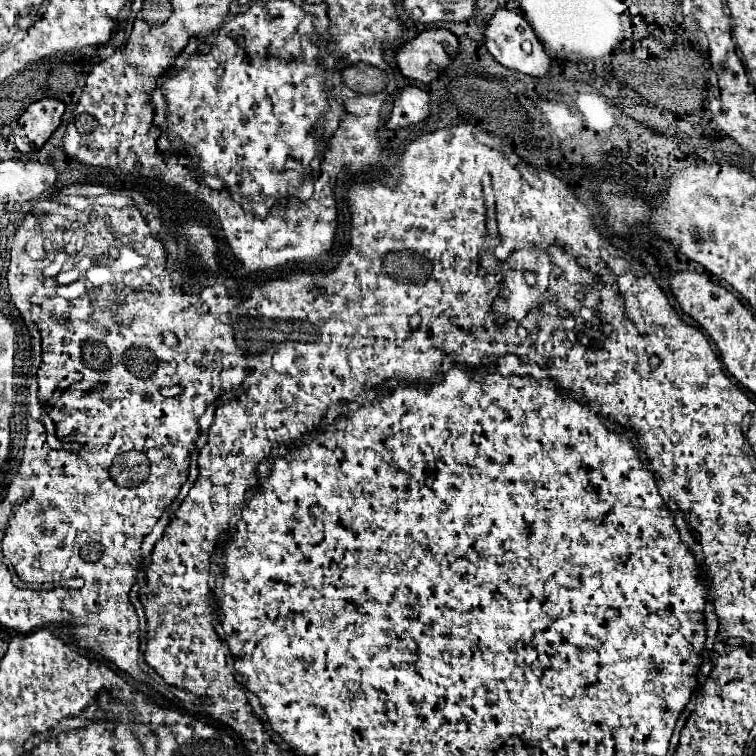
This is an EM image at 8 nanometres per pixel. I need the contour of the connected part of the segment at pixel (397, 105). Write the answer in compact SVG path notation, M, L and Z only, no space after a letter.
M408 85L394 99L392 113L384 123L386 129L400 129L418 121L424 121L430 113L430 97L426 91Z

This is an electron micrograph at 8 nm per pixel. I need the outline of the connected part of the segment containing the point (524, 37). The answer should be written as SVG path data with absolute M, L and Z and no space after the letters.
M496 9L496 13L492 15L492 19L486 25L484 31L484 45L488 49L488 53L504 67L526 73L526 75L534 75L534 77L544 77L550 69L550 59L544 53L542 43L538 41L538 37L534 35L532 27L528 25L528 21L508 9Z

